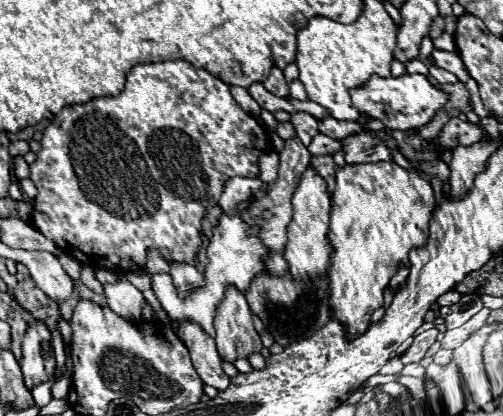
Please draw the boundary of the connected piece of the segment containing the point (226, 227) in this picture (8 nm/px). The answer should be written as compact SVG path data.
M242 202L238 208L236 208L236 214L234 216L226 216L222 214L220 216L220 224L212 230L212 238L208 242L208 248L206 248L206 256L208 256L208 264L204 268L204 286L200 288L194 288L188 292L188 296L178 296L178 290L172 282L172 276L170 274L154 274L152 276L152 288L154 288L154 294L162 306L162 310L168 314L170 322L172 322L172 328L178 330L182 322L196 322L204 332L208 332L210 336L216 336L214 334L214 326L212 326L212 320L214 320L214 312L218 308L218 304L222 302L224 298L224 292L228 286L234 286L238 288L240 292L246 292L252 278L256 274L260 274L264 270L264 264L268 262L266 256L266 246L260 242L260 238L256 236L256 226L248 226L242 222L242 218L238 216L248 204Z

